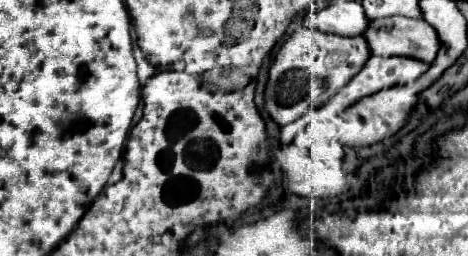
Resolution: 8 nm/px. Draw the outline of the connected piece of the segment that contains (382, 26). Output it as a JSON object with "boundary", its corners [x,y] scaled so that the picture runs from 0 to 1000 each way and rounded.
{"boundary":[[[861,63],[793,78],[788,109],[780,117],[780,148],[788,164],[797,219],[870,219],[870,227],[908,234],[912,250],[925,250],[938,203],[934,117],[908,78],[882,78],[882,70],[861,70]]]}

